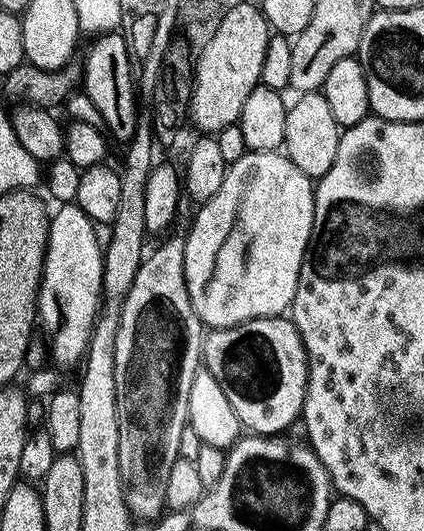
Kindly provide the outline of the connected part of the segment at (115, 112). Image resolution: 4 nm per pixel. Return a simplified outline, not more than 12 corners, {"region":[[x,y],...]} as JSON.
{"region":[[101,34],[83,56],[83,90],[108,135],[137,130],[127,42]]}

